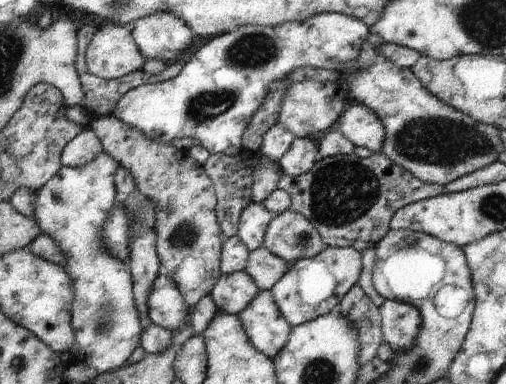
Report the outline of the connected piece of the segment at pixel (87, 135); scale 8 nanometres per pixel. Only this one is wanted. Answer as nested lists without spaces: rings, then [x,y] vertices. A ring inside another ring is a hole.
[[[90,126],[70,140],[61,154],[61,164],[68,168],[78,168],[90,164],[103,151],[98,136]]]

